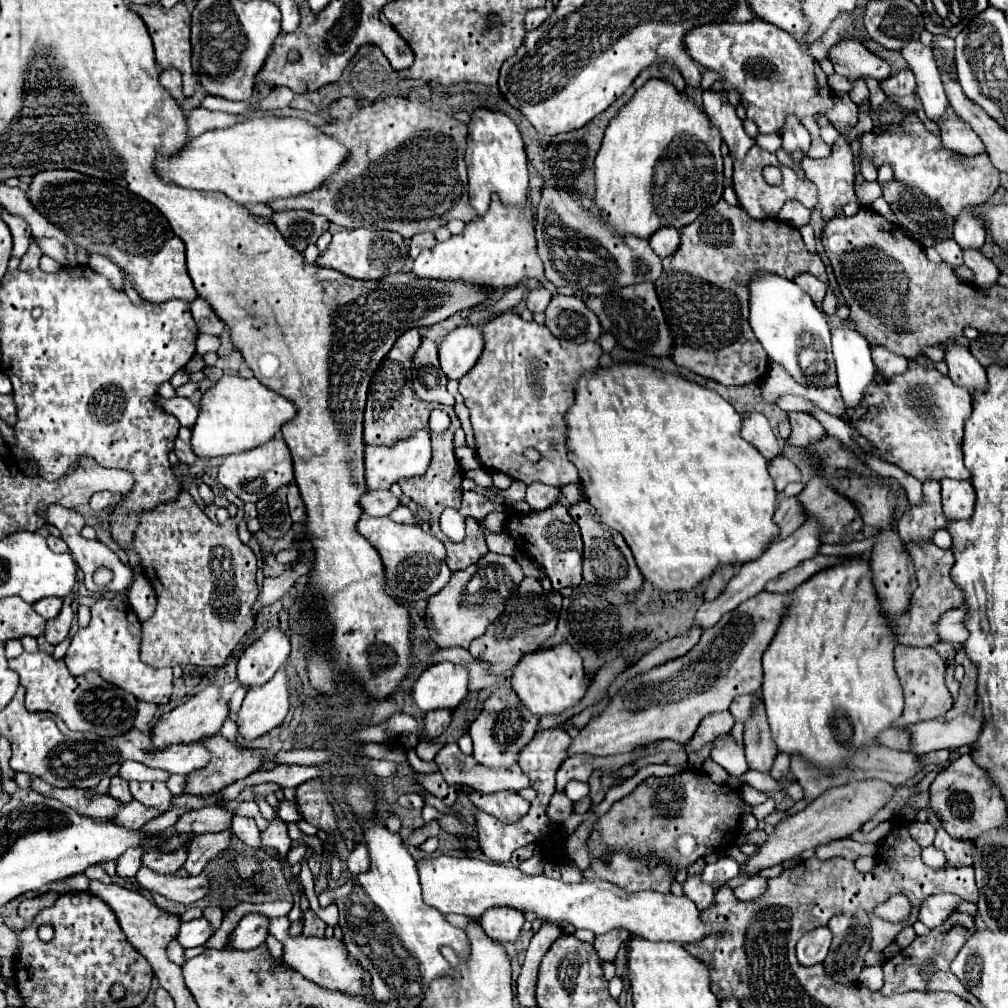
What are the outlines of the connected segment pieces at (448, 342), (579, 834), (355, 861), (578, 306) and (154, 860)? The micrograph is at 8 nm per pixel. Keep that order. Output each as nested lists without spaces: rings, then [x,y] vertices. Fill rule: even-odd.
[[[473,324],[451,330],[439,344],[441,370],[449,380],[461,380],[483,352],[481,328]]]
[[[589,816],[589,820],[585,820],[567,840],[567,852],[569,858],[579,866],[579,868],[587,868],[589,866],[589,854],[585,848],[585,840],[589,838],[589,828],[591,824],[595,824],[595,816]]]
[[[357,844],[353,848],[353,852],[347,858],[347,866],[351,874],[359,874],[359,872],[365,872],[365,868],[369,868],[369,854],[365,844]]]
[[[555,294],[545,310],[547,328],[561,340],[589,342],[599,340],[601,324],[579,296]]]
[[[157,850],[151,852],[143,852],[143,866],[147,866],[149,870],[157,872],[157,874],[175,874],[187,860],[187,850],[177,850],[171,854],[161,854]]]

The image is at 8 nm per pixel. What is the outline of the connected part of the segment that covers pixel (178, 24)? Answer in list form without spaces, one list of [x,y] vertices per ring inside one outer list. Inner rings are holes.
[[[131,4],[129,6],[141,20],[145,22],[153,46],[155,46],[155,62],[165,70],[165,68],[177,68],[181,70],[184,78],[184,86],[189,85],[188,80],[193,76],[191,68],[191,42],[189,42],[189,24],[191,16],[185,8],[185,4],[177,4],[171,10],[165,10],[161,4]]]

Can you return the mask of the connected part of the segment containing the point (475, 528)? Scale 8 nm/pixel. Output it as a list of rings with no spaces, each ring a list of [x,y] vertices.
[[[465,518],[465,524],[467,524],[467,536],[465,536],[463,542],[449,540],[441,532],[439,524],[429,524],[431,526],[431,534],[435,538],[439,538],[445,544],[445,548],[447,548],[447,566],[451,568],[451,572],[465,570],[467,566],[471,566],[473,562],[477,562],[481,556],[485,556],[489,552],[487,544],[485,544],[485,534],[479,528],[477,520]]]

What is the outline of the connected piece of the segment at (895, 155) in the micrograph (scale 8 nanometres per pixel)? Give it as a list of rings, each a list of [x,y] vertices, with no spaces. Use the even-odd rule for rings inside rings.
[[[881,108],[879,124],[887,124],[887,130],[879,136],[865,134],[861,140],[861,152],[873,156],[877,166],[891,164],[895,178],[907,186],[919,188],[929,198],[945,206],[945,212],[957,216],[965,206],[983,206],[999,188],[999,170],[989,162],[989,156],[959,156],[953,150],[941,146],[941,140],[931,134],[921,120],[899,120],[899,108]]]

